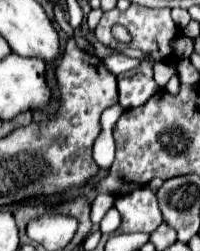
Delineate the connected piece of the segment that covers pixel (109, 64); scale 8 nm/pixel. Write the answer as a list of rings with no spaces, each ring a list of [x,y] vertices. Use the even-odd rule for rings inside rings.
[[[112,53],[108,55],[106,59],[102,59],[102,63],[106,65],[106,69],[114,75],[118,73],[124,73],[124,71],[130,71],[134,65],[138,65],[138,59],[132,59],[132,57],[126,57],[122,53]]]

